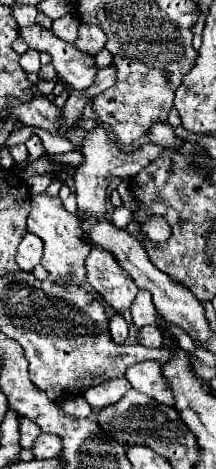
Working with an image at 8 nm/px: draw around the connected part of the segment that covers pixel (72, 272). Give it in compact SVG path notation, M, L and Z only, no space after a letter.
M39 193L39 197L31 199L31 213L27 217L27 229L39 235L45 243L45 255L41 265L49 271L51 281L61 281L63 277L69 279L73 285L83 285L85 281L85 267L83 261L91 251L91 245L83 241L83 231L79 217L69 213L59 197L51 197L47 193Z

